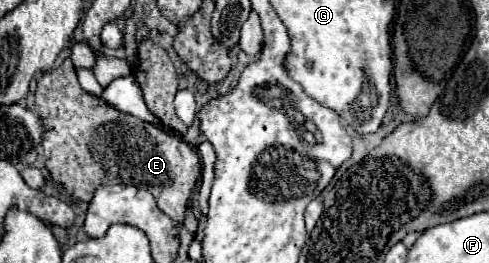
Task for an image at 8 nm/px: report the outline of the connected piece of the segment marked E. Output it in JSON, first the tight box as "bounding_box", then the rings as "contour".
{"bounding_box":[35,59,201,227],"contour":[[[65,59],[57,69],[39,79],[35,111],[47,129],[43,135],[45,167],[51,179],[61,183],[75,201],[89,203],[101,185],[137,185],[157,199],[159,209],[175,221],[175,227],[185,221],[193,187],[201,173],[201,161],[193,145],[83,91],[71,59]]]}

